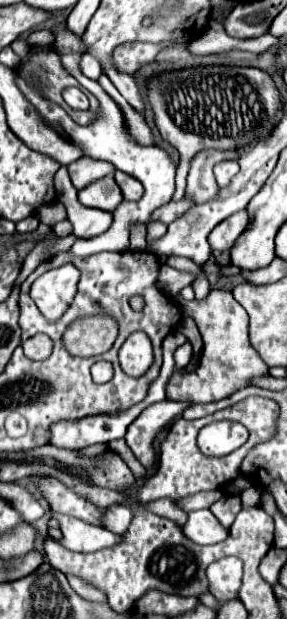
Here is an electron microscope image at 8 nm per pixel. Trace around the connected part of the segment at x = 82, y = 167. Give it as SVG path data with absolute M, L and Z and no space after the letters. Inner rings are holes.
M81 157L69 165L69 171L73 171L75 189L83 189L83 187L91 185L93 181L99 181L107 175L113 175L115 167L111 167L111 163L103 163L99 159Z

